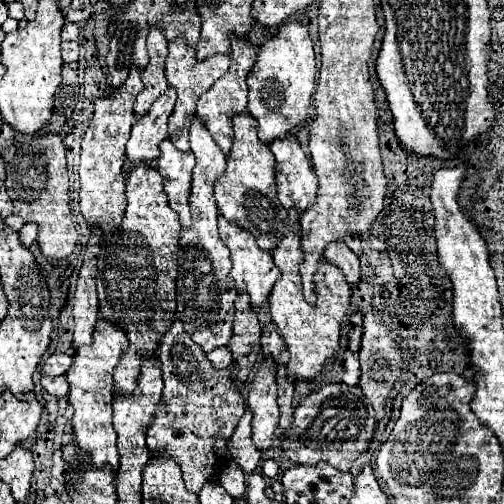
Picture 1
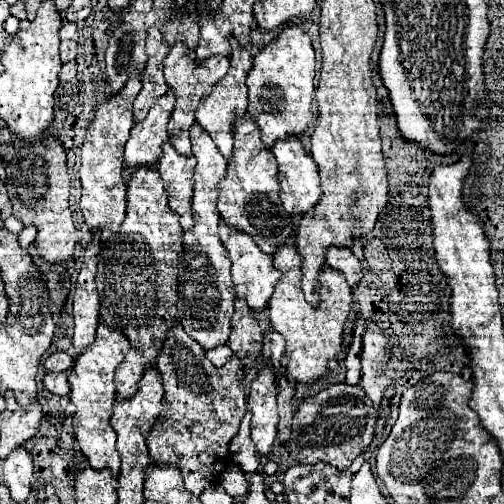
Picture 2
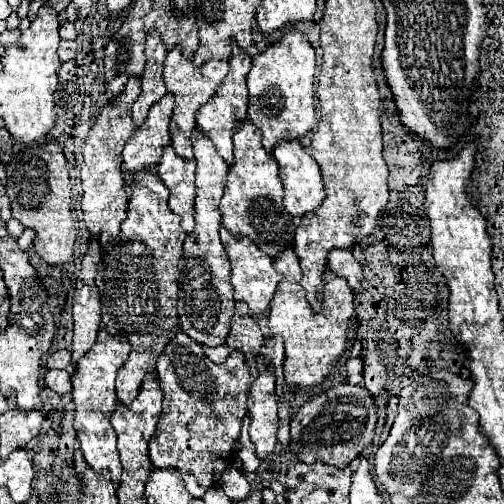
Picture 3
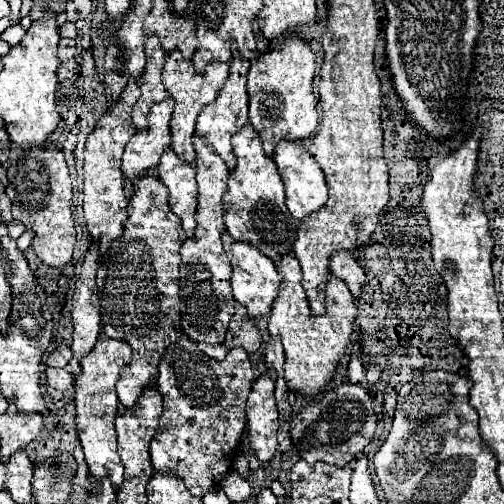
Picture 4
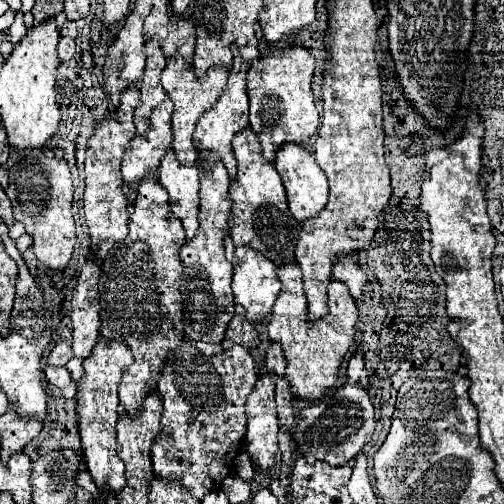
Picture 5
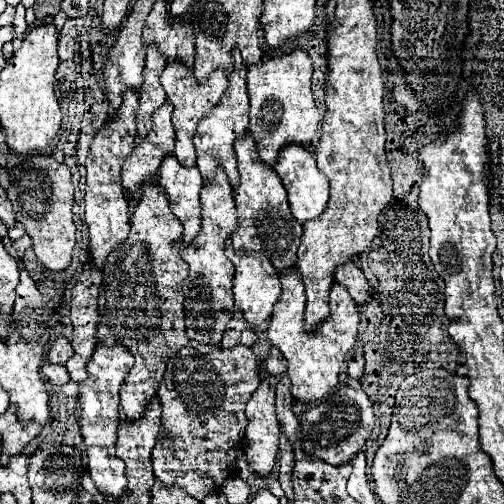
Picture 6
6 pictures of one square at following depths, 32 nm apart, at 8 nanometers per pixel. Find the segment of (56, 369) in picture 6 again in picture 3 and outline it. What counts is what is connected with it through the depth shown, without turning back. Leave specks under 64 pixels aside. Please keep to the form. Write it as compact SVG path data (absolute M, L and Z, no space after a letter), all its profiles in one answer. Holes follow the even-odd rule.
M48 370L44 382L48 388L52 388L60 394L66 394L72 390L72 380L70 380L70 374L66 370Z

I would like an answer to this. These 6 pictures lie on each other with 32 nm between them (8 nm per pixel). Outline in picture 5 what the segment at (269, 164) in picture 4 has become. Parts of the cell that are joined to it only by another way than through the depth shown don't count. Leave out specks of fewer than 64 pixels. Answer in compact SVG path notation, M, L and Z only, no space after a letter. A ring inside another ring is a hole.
M246 128L244 132L240 132L234 140L232 140L232 148L238 160L238 178L234 182L230 182L230 200L234 202L232 206L232 240L234 246L248 246L252 250L262 252L268 260L274 262L274 266L284 266L286 262L294 260L294 250L296 250L296 240L300 236L300 222L294 220L294 216L288 212L288 202L286 202L286 190L284 184L280 180L280 174L276 172L274 164L266 162L260 154L260 142L254 136L254 132L250 132L250 128Z

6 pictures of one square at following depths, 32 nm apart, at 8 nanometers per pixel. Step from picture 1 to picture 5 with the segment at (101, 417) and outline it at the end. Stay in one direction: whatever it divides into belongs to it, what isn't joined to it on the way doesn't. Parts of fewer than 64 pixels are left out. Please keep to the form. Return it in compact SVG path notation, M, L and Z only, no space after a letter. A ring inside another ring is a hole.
M104 338L98 340L92 354L84 360L86 376L78 380L78 430L84 446L84 458L88 472L92 474L94 484L100 490L108 490L118 496L118 492L126 484L124 462L116 456L116 422L118 422L118 384L124 376L124 368L132 366L132 352L128 346L114 342L108 344Z

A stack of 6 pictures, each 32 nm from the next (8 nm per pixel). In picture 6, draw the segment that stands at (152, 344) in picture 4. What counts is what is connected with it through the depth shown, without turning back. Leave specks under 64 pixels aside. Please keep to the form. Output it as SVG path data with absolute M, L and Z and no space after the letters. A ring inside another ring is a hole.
M144 184L140 190L140 202L130 218L130 234L120 244L112 256L106 258L106 264L102 268L102 284L100 284L100 324L96 326L96 340L98 344L120 344L128 348L134 356L134 368L130 370L128 378L124 380L120 388L120 406L124 412L124 418L128 422L138 420L142 412L148 410L150 400L156 396L156 388L160 386L160 378L164 376L164 368L170 360L170 356L180 350L182 346L188 346L186 336L186 324L184 324L184 292L182 282L188 278L188 264L180 256L182 248L182 224L172 214L168 206L168 198L156 184Z

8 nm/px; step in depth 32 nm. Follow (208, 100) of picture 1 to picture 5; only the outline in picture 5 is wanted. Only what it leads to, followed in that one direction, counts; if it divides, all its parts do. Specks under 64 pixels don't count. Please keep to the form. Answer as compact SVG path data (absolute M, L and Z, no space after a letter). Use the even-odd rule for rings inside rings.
M236 52L234 56L234 64L230 70L230 78L228 84L220 96L220 100L202 114L202 118L196 124L196 132L194 132L194 144L198 148L198 168L202 172L208 172L210 162L204 158L202 150L210 150L214 152L226 166L230 180L236 180L236 158L234 158L234 150L232 150L232 138L236 134L240 134L244 128L248 128L248 94L246 94L246 72L248 72L248 62L242 60L240 52Z

